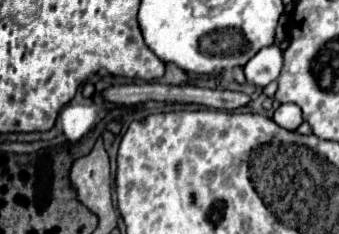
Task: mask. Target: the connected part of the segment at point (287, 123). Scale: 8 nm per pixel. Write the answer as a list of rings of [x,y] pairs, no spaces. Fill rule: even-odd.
[[[280,104],[280,108],[274,112],[274,122],[286,130],[296,130],[302,120],[302,110],[296,104]]]

